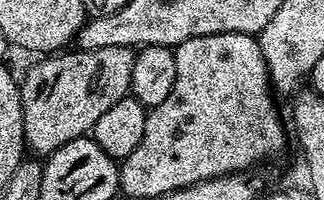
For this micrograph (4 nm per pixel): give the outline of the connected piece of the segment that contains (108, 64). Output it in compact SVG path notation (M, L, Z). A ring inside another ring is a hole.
M105 46L105 50L63 50L58 54L47 54L39 60L27 73L19 84L21 94L21 110L23 111L23 142L31 148L36 157L46 158L56 152L65 142L73 142L77 138L88 135L91 127L109 110L121 102L131 91L133 78L133 62L136 53L125 46Z

